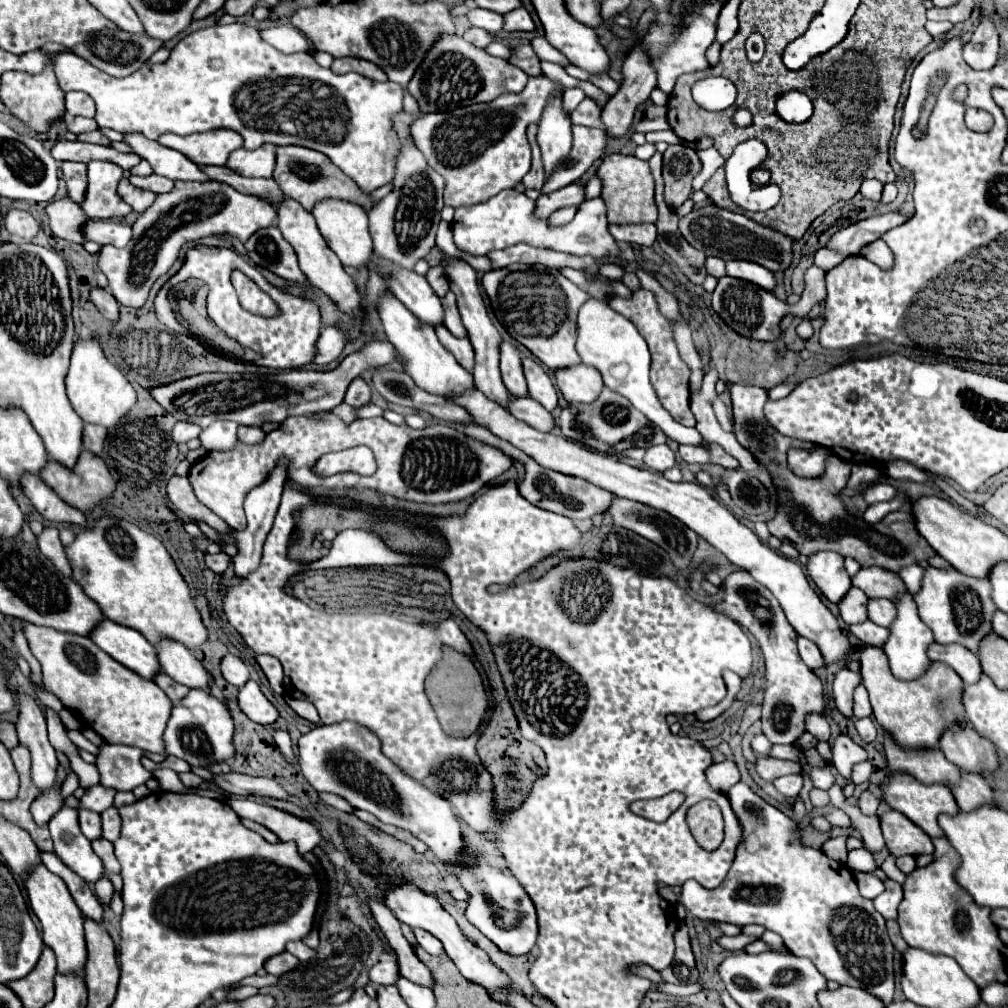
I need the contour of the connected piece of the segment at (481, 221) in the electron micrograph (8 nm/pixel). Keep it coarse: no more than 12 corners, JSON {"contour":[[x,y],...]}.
{"contour":[[504,189],[458,207],[454,241],[472,255],[526,243],[596,261],[620,257],[602,195],[552,227]]}

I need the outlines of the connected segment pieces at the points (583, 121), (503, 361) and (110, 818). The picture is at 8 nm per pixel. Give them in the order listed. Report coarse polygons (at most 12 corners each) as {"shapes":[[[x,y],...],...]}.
{"shapes":[[[584,99],[570,115],[573,125],[598,127],[600,107]],[[500,343],[500,371],[512,395],[528,395],[522,353]],[[118,809],[102,813],[102,837],[114,843],[120,837]]]}

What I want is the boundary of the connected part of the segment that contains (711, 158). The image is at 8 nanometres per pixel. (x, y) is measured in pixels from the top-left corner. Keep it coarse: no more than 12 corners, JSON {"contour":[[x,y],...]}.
{"contour":[[692,143],[694,151],[702,161],[702,171],[694,177],[694,191],[724,165],[720,153],[710,149],[700,149]]}

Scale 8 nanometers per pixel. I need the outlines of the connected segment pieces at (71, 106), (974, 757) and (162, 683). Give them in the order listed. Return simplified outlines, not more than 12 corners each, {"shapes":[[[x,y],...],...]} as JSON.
{"shapes":[[[86,93],[66,95],[70,117],[94,117],[96,107]],[[968,721],[938,747],[962,771],[998,769],[992,741]],[[158,673],[154,683],[170,697],[182,701],[188,687],[176,683],[166,673]]]}

